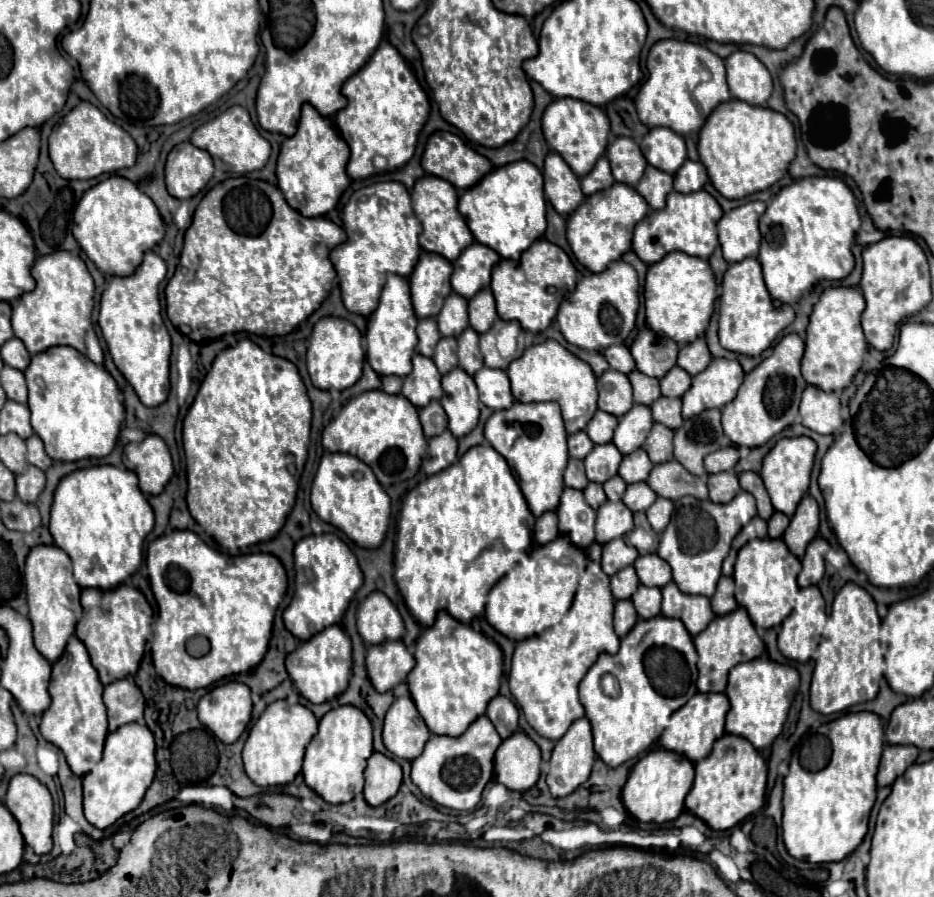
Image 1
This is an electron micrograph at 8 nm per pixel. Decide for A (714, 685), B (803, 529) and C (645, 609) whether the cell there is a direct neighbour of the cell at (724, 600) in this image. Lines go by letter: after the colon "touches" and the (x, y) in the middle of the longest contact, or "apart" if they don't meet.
A: touches (728, 613)
B: apart
C: apart

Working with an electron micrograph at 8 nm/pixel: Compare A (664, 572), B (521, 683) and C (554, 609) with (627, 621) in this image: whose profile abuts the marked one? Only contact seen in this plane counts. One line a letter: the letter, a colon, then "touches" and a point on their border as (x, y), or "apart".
A: apart
B: touches (613, 620)
C: apart

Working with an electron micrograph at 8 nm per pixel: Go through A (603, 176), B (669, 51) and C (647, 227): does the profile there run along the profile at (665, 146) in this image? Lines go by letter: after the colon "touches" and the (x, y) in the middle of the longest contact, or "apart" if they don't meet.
A: apart
B: touches (668, 128)
C: apart

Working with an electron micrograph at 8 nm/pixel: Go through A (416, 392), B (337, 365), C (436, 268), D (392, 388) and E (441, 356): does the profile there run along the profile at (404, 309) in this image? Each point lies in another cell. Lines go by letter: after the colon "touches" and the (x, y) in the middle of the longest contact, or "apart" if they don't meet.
A: touches (411, 366)
B: touches (364, 348)
C: touches (411, 300)
D: touches (392, 375)
E: apart

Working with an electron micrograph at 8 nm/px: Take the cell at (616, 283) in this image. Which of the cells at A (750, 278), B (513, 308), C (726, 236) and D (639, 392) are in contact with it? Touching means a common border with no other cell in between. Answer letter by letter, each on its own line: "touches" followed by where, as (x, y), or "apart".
A: apart
B: touches (564, 299)
C: apart
D: apart

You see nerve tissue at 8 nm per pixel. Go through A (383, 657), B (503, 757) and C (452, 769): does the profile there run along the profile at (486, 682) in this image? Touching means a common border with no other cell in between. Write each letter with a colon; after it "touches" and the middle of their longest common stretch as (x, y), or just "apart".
A: touches (412, 667)
B: apart
C: touches (462, 733)

